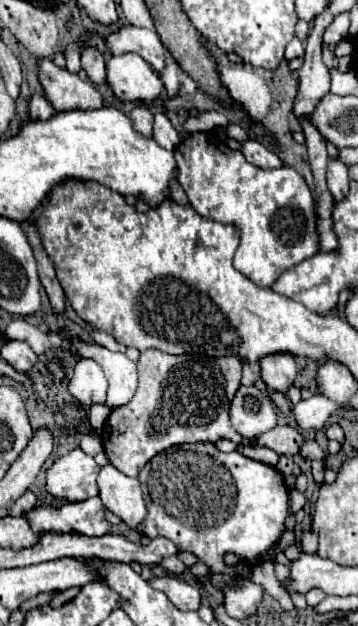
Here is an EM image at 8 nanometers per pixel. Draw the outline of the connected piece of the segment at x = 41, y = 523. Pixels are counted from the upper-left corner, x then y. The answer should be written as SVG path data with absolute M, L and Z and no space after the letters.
M99 497L73 501L61 507L51 503L29 509L25 515L35 533L83 533L87 537L103 537L111 533L111 523L105 519L105 509Z

